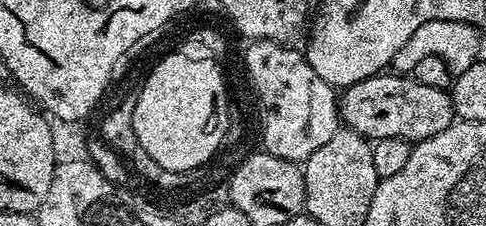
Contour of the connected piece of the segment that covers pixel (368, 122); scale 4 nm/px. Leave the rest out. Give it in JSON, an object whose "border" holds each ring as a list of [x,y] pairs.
{"border":[[[383,71],[377,77],[345,86],[340,97],[341,124],[371,142],[402,137],[405,141],[417,143],[432,135],[440,135],[440,131],[454,124],[455,120],[454,104],[449,92],[436,87],[424,87],[424,83],[414,80],[410,75]]]}

